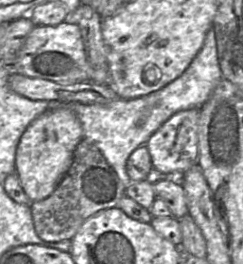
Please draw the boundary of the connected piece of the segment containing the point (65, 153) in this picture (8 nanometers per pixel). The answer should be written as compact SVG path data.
M69 108L50 109L31 122L16 151L16 172L30 202L44 200L54 192L70 169L74 151L82 139L81 122Z

